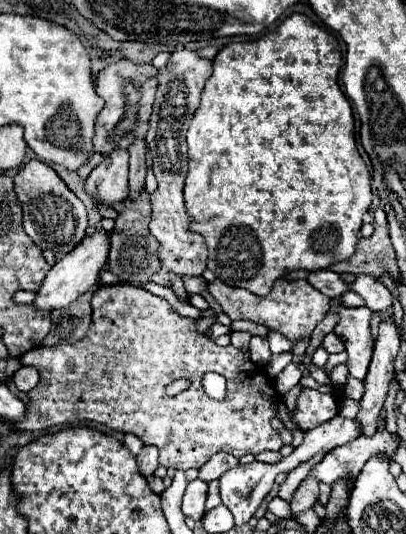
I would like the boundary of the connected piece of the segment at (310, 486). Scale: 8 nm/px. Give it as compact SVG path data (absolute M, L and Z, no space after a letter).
M307 476L299 484L299 488L295 490L295 494L291 498L293 516L297 516L299 512L305 512L307 508L311 508L317 500L319 500L319 480L315 476Z

